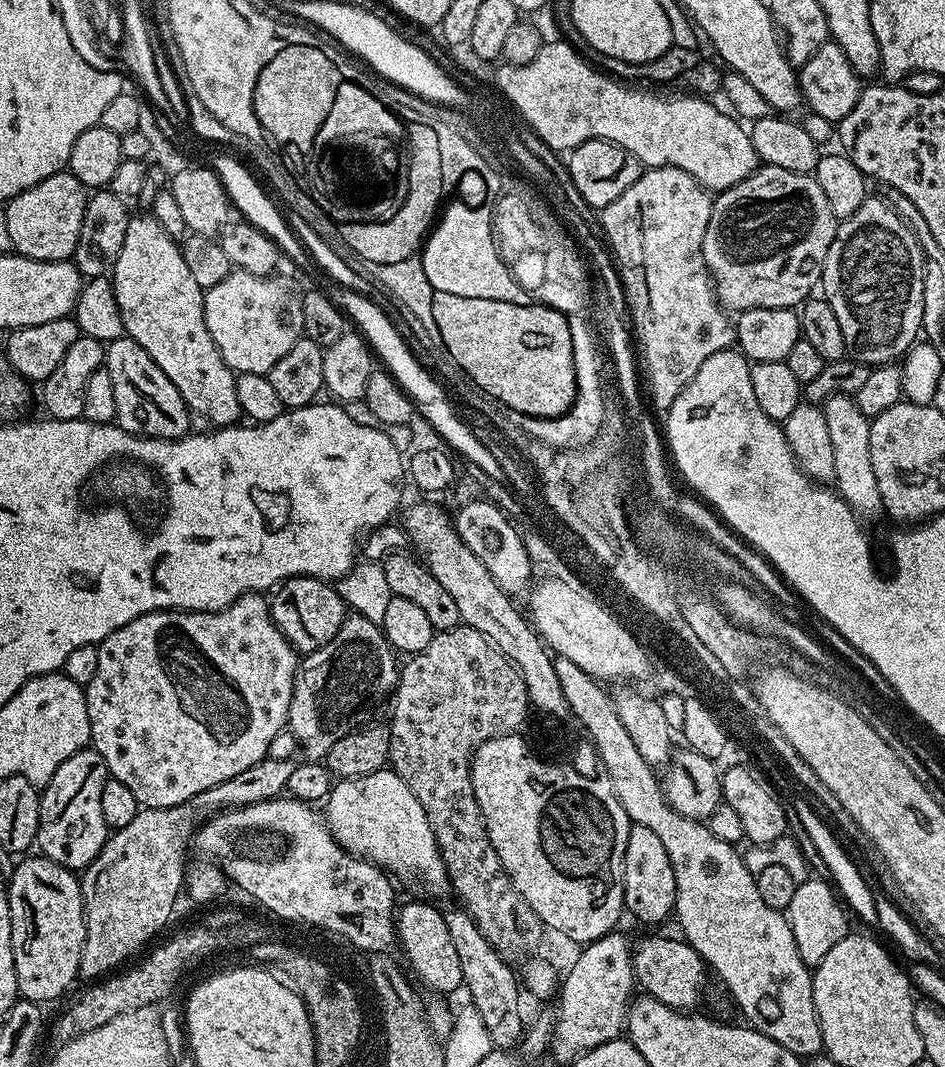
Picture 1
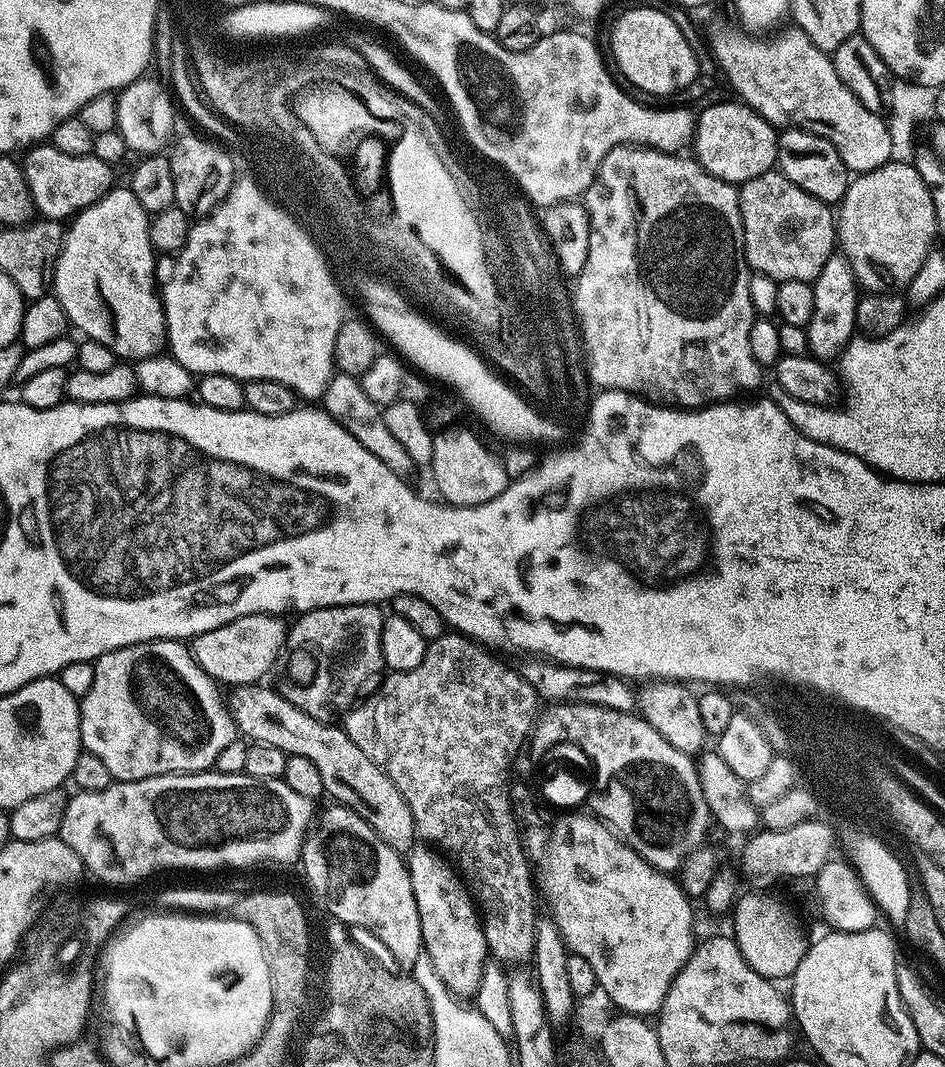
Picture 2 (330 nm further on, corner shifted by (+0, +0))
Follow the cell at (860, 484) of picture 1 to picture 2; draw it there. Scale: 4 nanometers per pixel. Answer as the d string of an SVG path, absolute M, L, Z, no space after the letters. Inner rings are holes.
M834 254L827 260L822 274L813 281L814 314L806 329L808 349L811 357L821 362L832 362L843 355L856 332L856 306L858 303L858 285L853 278L852 268L841 255Z

